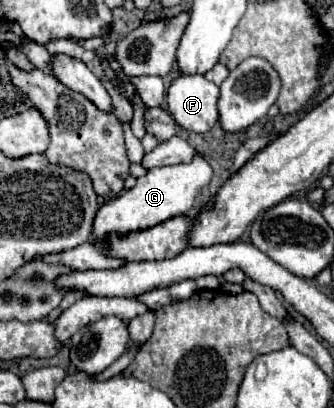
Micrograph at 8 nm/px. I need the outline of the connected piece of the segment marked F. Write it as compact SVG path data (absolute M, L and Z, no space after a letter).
M179 74L167 90L167 106L179 126L191 132L209 132L217 124L219 86L205 76Z

